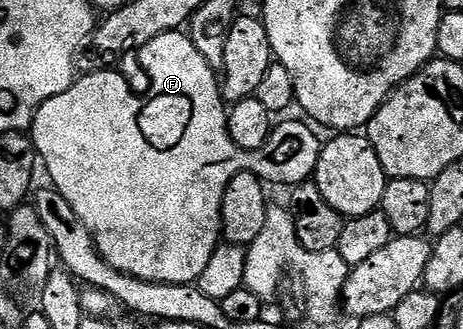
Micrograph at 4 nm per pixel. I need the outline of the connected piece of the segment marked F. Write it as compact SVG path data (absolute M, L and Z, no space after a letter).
M182 29L170 30L161 36L153 36L153 40L149 40L139 49L138 58L139 66L143 69L144 76L147 77L147 91L144 94L138 94L131 87L130 80L125 75L118 74L118 69L104 68L84 73L82 76L76 77L74 84L68 90L45 100L45 104L41 104L41 108L35 113L35 118L31 122L29 137L35 146L42 169L44 166L48 176L51 177L50 185L58 194L65 196L65 200L69 200L69 208L73 208L73 212L77 212L81 224L85 224L85 228L89 228L91 238L99 249L99 254L109 265L129 276L137 276L141 280L150 282L195 284L198 283L201 272L205 272L205 264L209 264L213 252L218 250L221 245L222 196L225 194L226 185L238 173L247 172L253 173L265 184L270 185L271 183L294 188L300 182L308 181L314 175L321 149L321 138L318 138L310 130L312 127L306 121L303 123L289 120L280 125L279 123L274 125L269 138L260 148L237 148L237 144L233 144L227 131L228 107L223 101L221 82L217 77L217 71L209 65L205 56L201 56L201 52L197 52L197 44L193 44L190 33L184 32Z

